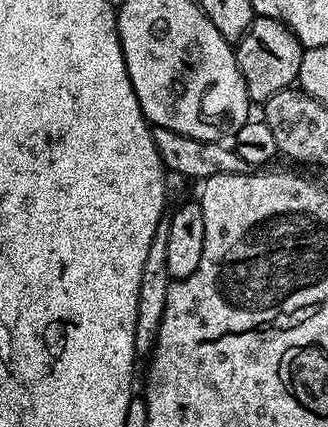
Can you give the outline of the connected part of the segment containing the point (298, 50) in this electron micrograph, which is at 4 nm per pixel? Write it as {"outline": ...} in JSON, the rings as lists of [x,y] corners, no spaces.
{"outline":[[[254,18],[245,36],[236,40],[235,50],[239,73],[254,104],[263,105],[275,93],[296,84],[303,48],[295,33],[284,23],[274,19]]]}

